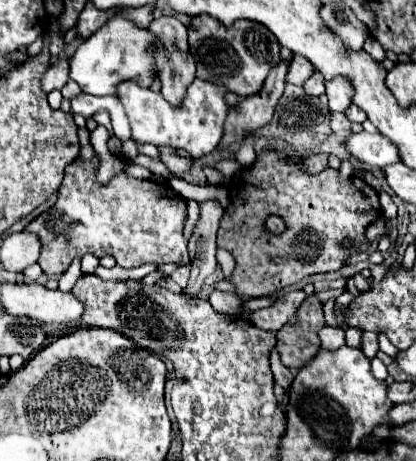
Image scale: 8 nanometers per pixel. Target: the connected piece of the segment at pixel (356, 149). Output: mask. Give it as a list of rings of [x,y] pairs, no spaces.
[[[352,133],[350,137],[346,137],[344,147],[348,151],[350,157],[354,157],[356,161],[360,161],[362,165],[370,165],[370,167],[384,167],[386,163],[396,163],[398,159],[398,149],[394,147],[394,143],[390,143],[384,135],[380,133]]]

